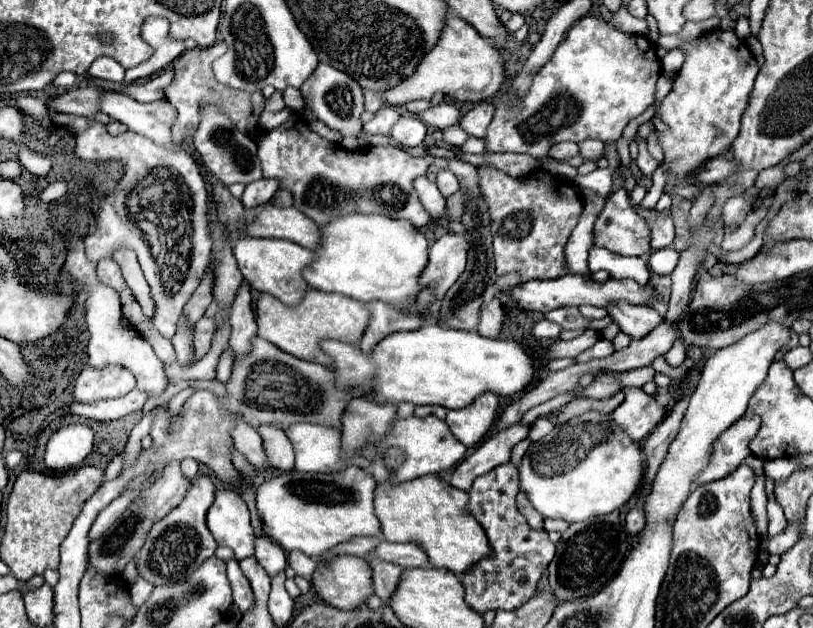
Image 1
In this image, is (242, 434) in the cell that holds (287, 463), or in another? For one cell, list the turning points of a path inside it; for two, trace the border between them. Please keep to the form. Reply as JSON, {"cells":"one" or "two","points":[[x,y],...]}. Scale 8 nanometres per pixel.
{"cells":"two","points":[[255,428],[255,430],[258,432],[258,435],[260,435],[260,437],[262,438],[263,450],[265,453],[265,462],[267,463],[268,467]]}

